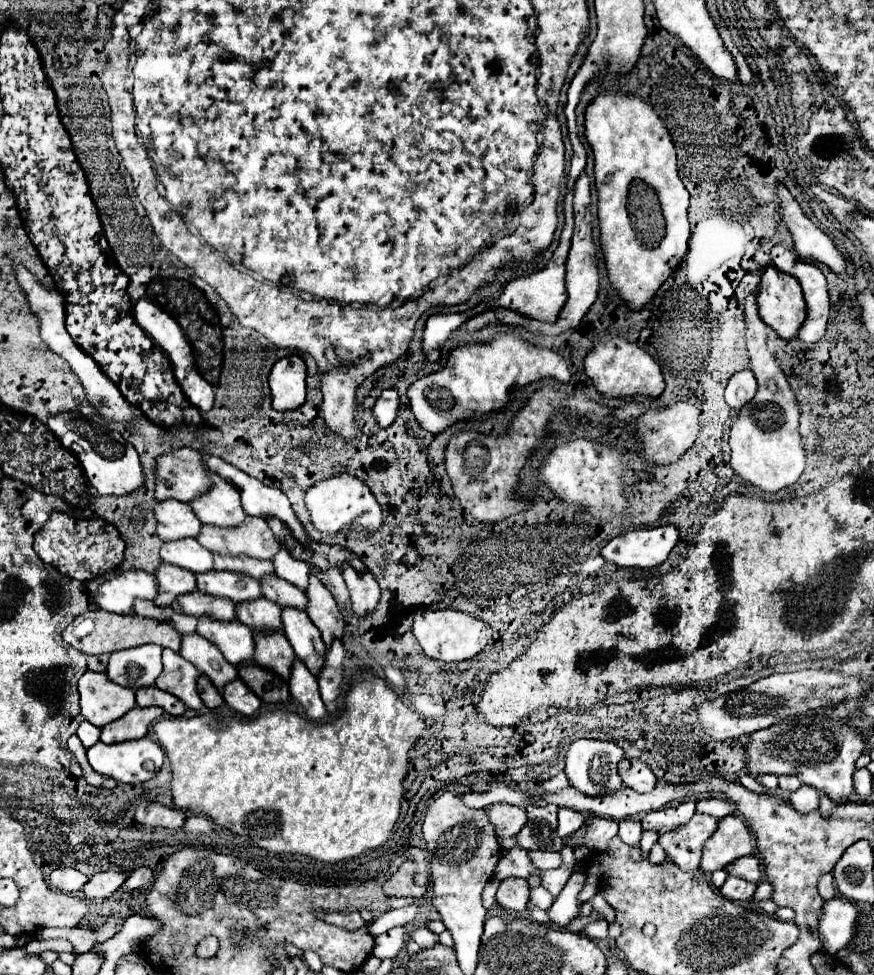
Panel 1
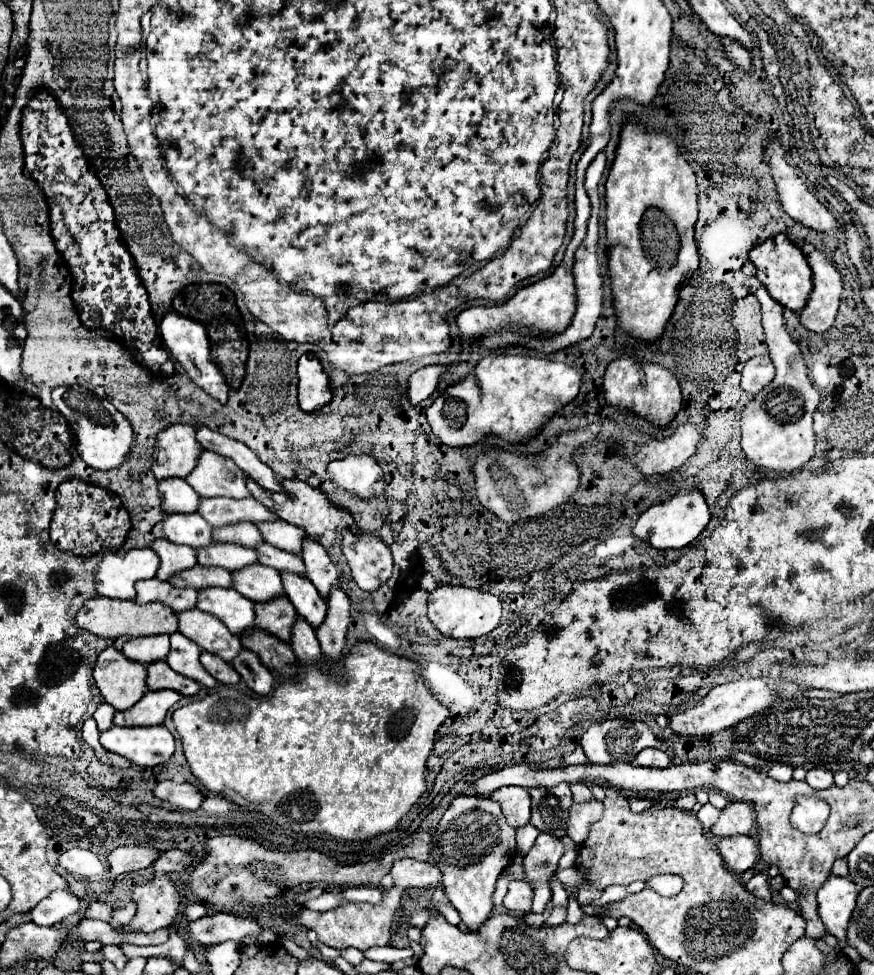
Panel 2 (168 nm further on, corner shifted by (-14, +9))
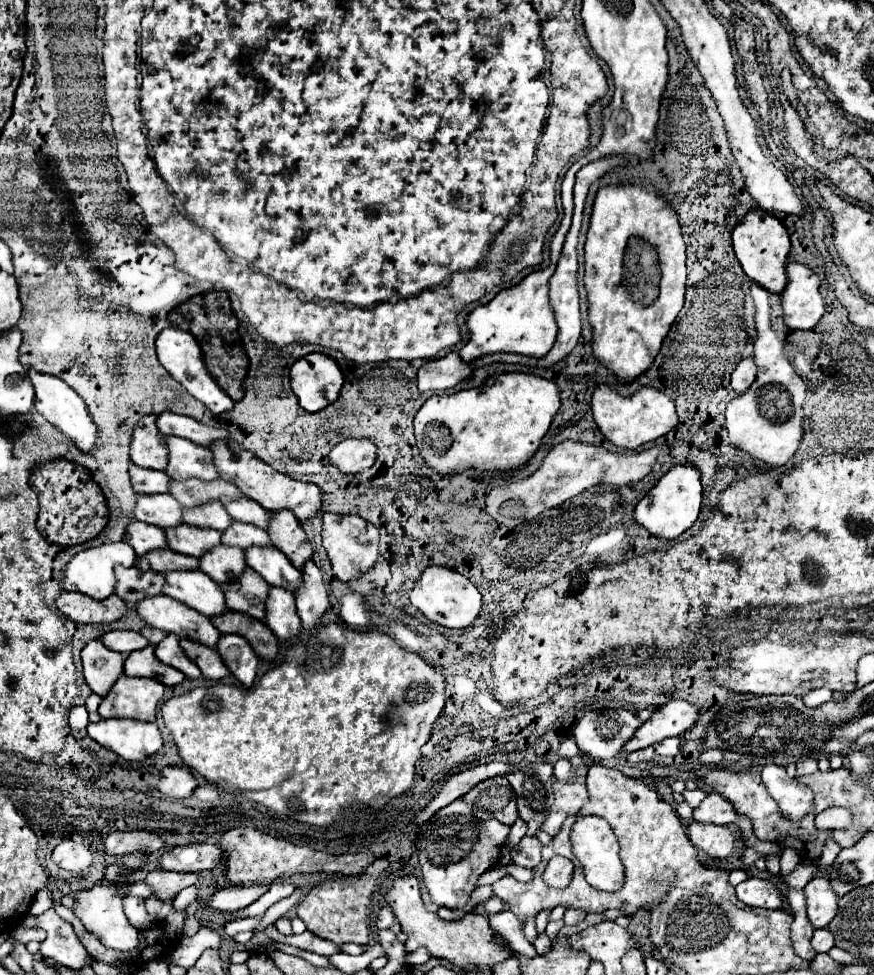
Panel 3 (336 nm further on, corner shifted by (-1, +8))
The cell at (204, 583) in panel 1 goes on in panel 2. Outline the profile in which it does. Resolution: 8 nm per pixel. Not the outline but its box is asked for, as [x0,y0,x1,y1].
[199,544,259,572]

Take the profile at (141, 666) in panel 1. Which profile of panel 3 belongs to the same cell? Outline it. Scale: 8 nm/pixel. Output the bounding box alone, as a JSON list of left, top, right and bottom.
[102,631,148,653]

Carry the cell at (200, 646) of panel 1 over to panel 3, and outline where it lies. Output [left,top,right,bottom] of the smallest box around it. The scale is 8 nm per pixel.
[136,595,220,647]

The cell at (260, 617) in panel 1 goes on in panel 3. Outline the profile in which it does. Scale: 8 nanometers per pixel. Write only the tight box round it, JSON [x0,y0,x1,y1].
[200,545,246,583]

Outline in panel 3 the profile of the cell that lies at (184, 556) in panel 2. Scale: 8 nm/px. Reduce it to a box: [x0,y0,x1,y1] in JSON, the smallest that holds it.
[124,521,166,555]

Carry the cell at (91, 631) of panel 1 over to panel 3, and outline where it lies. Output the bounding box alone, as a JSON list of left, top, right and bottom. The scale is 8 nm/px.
[56,591,126,623]

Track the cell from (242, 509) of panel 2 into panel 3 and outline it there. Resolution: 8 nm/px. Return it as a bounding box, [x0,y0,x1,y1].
[170,477,240,507]

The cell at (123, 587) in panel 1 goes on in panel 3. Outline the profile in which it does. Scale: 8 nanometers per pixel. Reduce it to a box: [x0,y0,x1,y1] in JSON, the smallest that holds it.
[60,541,136,601]

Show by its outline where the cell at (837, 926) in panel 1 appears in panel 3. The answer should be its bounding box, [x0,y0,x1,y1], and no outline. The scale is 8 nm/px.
[806,877,838,929]

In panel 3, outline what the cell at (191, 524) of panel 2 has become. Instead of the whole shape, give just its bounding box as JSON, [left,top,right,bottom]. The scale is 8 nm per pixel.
[134,493,182,529]

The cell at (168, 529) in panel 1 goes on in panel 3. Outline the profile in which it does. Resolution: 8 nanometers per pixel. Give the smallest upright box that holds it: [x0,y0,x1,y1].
[128,463,170,493]

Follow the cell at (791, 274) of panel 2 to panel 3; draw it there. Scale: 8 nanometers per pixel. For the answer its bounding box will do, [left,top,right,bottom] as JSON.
[732,207,790,293]

